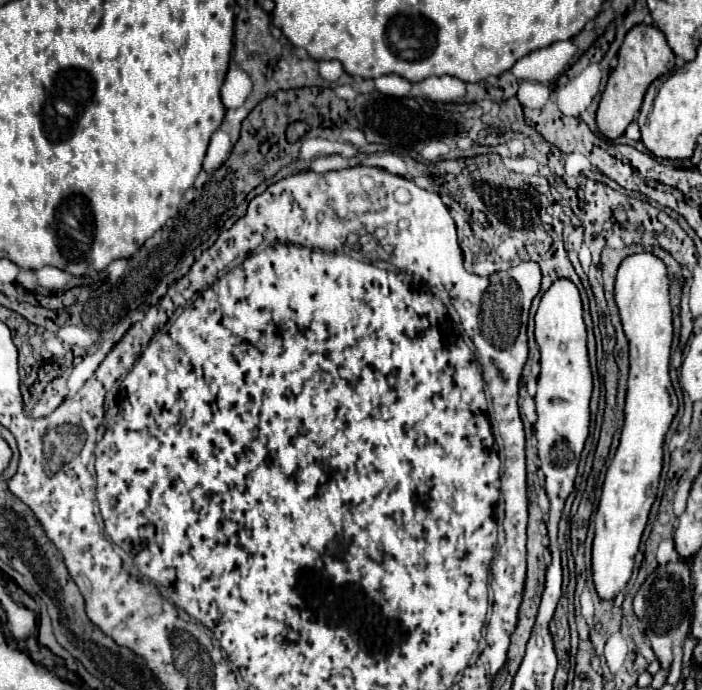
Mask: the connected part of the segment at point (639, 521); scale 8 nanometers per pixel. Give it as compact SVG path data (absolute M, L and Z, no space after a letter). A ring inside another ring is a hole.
M652 253L626 257L616 275L614 297L620 309L624 333L630 341L630 377L620 445L606 471L602 497L594 517L596 531L592 545L592 577L602 599L614 599L632 575L634 555L638 553L640 539L648 523L648 513L656 499L664 439L678 411L678 401L674 403L672 399L672 381L668 375L672 311L664 263Z

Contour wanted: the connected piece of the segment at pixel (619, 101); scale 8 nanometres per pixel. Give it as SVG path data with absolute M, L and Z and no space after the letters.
M636 25L634 29L630 29L618 51L618 65L610 73L608 85L602 93L596 111L596 123L600 133L608 139L618 139L624 133L624 129L636 119L650 83L658 79L662 73L672 71L674 71L674 53L668 47L662 31L652 25Z

